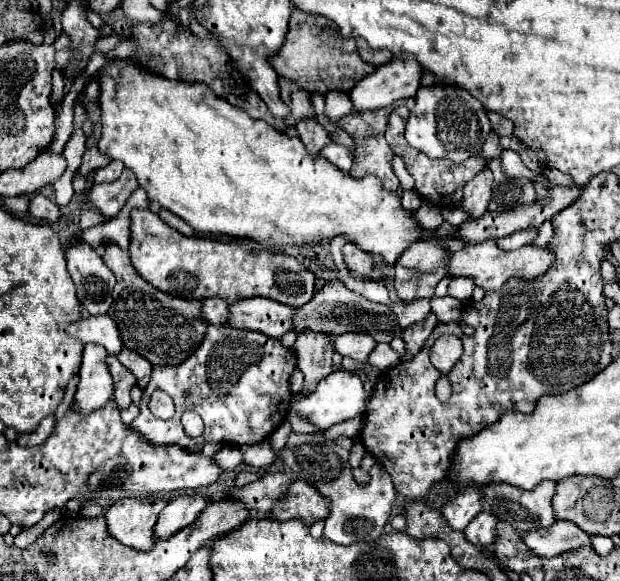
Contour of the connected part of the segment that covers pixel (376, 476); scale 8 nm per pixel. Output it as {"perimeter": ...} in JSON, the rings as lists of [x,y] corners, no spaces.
{"perimeter":[[[290,433],[288,443],[284,451],[280,451],[280,455],[296,479],[310,483],[326,501],[330,501],[330,515],[324,527],[326,539],[340,545],[352,545],[360,541],[372,543],[382,535],[384,525],[388,523],[392,513],[396,491],[390,475],[380,463],[374,463],[374,467],[370,469],[370,481],[362,485],[354,481],[352,467],[348,465],[348,451],[334,445],[332,441],[324,441],[322,435],[298,433]]]}

